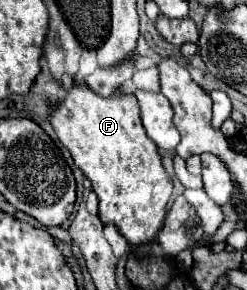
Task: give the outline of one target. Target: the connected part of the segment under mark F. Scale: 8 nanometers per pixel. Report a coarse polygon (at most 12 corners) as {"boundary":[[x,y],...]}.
{"boundary":[[63,87],[49,121],[143,257],[173,183],[137,97]]}

